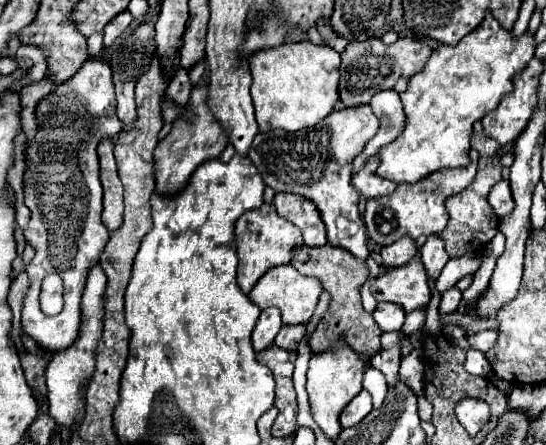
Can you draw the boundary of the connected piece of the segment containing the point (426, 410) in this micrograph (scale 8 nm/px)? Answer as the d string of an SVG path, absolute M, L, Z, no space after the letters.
M424 391L418 397L418 403L419 403L418 414L421 421L426 421L426 422L431 421L433 407L425 397Z

